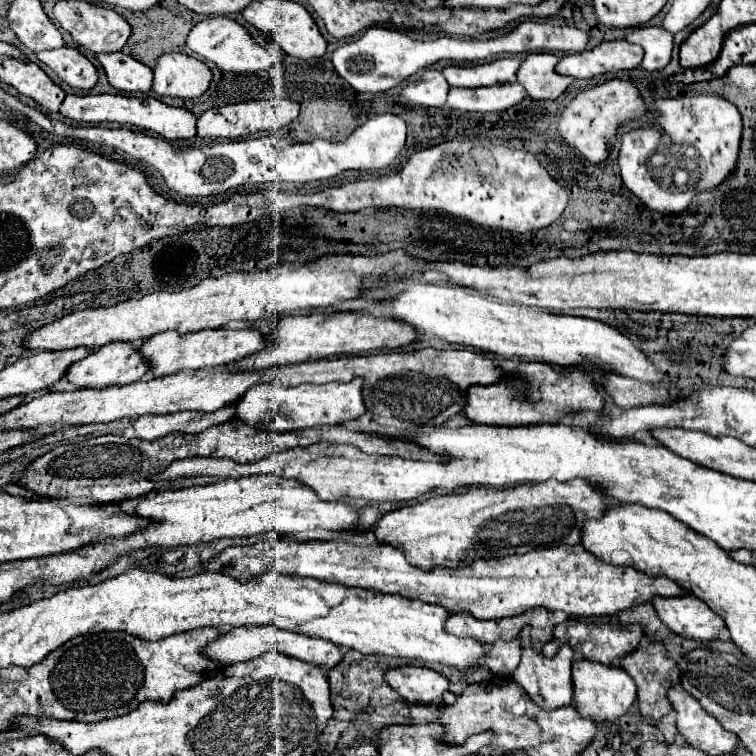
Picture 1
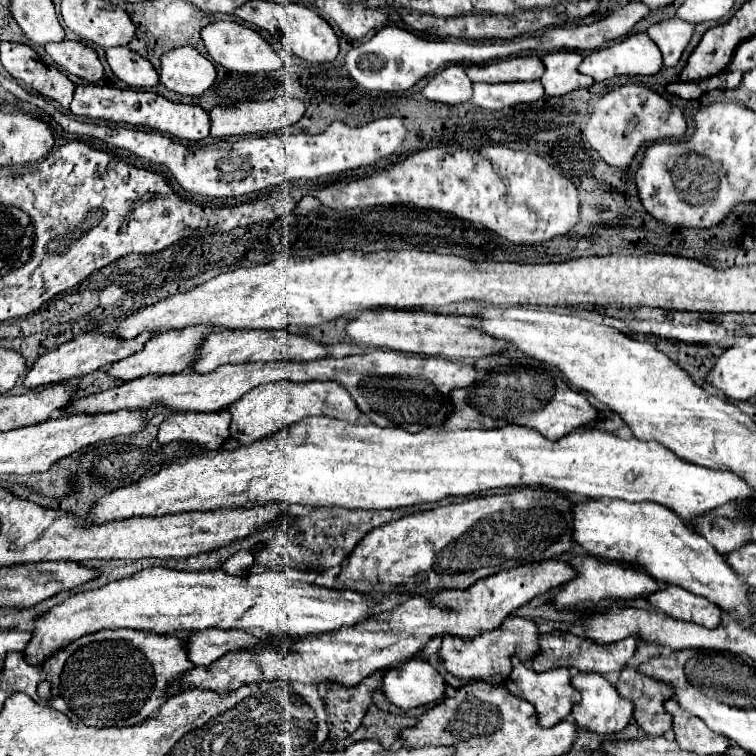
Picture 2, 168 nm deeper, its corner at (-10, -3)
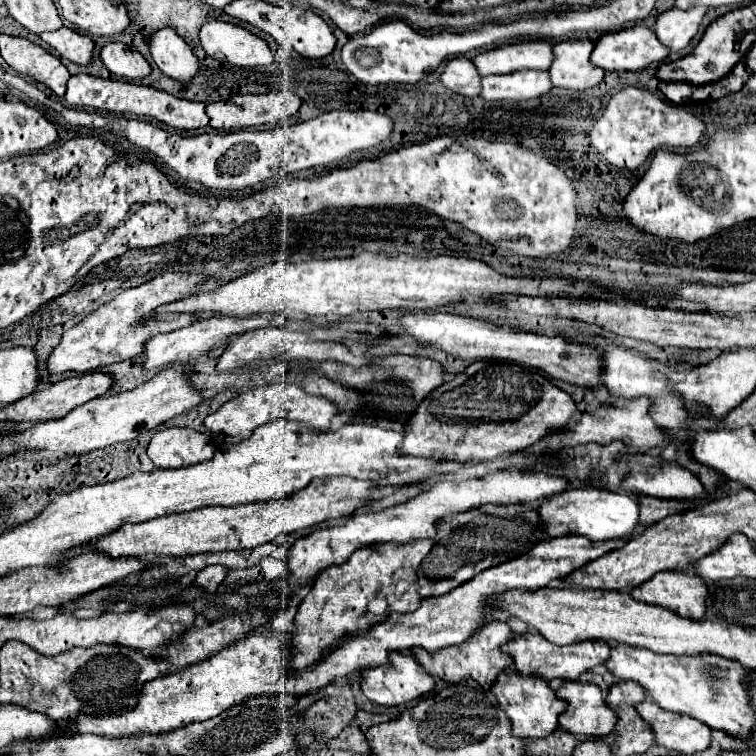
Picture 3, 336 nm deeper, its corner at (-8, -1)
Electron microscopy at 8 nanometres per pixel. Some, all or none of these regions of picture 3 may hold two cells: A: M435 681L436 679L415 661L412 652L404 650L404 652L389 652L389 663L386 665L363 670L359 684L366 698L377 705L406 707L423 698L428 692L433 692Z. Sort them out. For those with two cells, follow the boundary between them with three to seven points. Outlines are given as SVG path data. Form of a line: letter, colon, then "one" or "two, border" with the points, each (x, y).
A: one

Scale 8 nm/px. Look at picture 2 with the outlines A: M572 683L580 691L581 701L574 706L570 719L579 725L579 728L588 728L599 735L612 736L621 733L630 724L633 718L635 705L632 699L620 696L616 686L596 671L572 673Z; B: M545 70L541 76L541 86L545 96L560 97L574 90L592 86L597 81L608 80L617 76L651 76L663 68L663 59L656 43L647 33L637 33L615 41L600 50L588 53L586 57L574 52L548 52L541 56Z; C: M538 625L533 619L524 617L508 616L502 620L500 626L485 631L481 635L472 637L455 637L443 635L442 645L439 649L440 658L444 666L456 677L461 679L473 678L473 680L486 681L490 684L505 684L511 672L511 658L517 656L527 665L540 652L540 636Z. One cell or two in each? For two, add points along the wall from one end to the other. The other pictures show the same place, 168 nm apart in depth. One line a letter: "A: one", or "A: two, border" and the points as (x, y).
A: one
B: two, border (583, 57), (577, 69), (595, 81)
C: one

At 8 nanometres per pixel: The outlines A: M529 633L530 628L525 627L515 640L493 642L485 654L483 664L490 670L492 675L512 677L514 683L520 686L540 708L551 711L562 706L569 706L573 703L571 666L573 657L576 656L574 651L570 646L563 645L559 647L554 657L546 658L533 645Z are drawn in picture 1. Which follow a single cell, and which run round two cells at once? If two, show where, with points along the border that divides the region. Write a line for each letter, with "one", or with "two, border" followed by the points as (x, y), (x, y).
A: two, border (519, 637), (520, 659), (511, 671), (511, 676)

